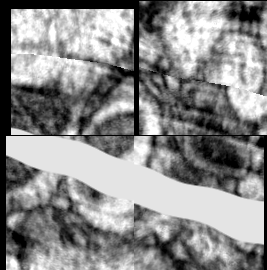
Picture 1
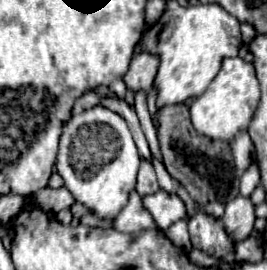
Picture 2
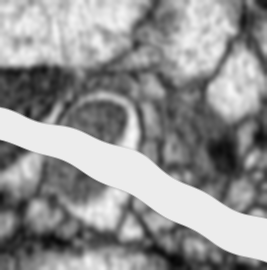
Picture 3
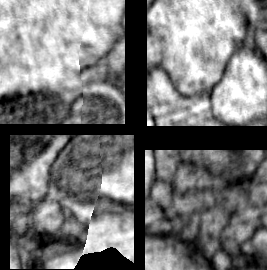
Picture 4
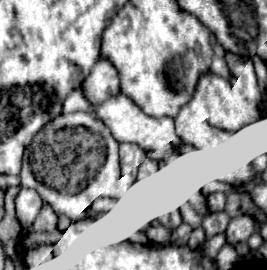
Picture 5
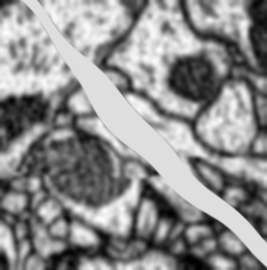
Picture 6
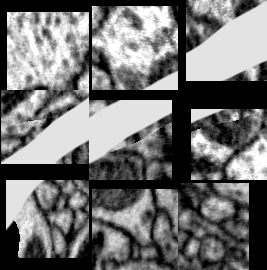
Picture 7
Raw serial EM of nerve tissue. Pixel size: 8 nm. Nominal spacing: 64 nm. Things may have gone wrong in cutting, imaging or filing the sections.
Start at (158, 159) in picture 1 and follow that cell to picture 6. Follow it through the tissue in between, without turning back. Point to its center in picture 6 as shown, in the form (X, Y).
(146, 219)

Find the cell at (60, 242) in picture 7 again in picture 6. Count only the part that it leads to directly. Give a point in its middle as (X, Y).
(35, 266)

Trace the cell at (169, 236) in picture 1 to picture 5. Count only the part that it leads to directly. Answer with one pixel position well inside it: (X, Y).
(217, 202)

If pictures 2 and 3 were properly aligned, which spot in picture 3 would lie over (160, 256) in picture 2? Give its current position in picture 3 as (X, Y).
(151, 269)

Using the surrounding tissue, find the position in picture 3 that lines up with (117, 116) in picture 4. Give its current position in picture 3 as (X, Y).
(122, 121)

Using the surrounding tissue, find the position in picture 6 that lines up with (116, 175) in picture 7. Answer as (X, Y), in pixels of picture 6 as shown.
(85, 160)

